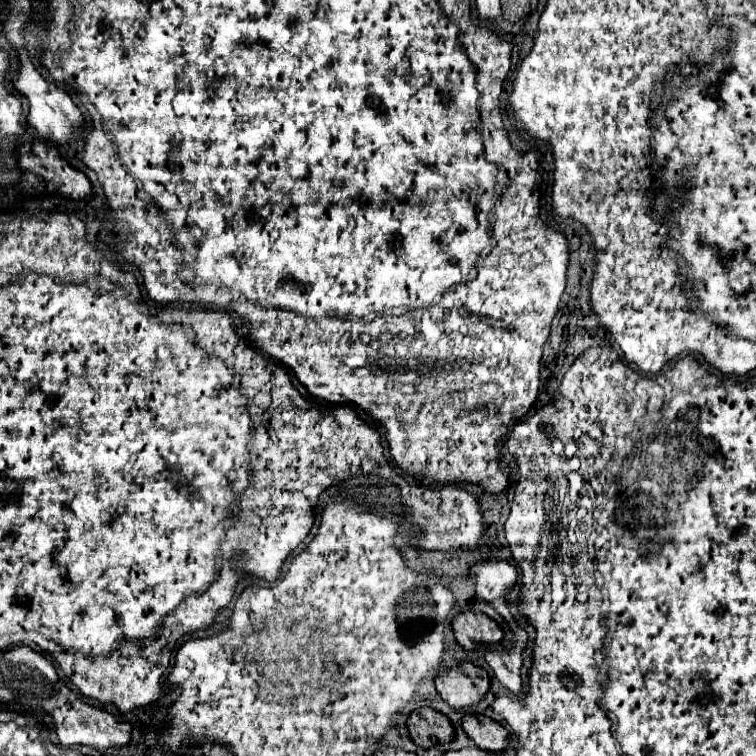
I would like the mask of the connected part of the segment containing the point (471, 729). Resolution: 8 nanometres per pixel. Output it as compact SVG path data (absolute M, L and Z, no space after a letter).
M464 715L462 727L466 735L484 751L498 753L508 745L508 731L486 715Z

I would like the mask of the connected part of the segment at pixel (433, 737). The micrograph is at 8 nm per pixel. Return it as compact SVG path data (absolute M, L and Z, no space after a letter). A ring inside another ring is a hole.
M420 707L412 711L406 721L406 727L410 731L410 739L418 747L430 747L436 743L446 745L454 737L454 729L448 717L430 707Z

